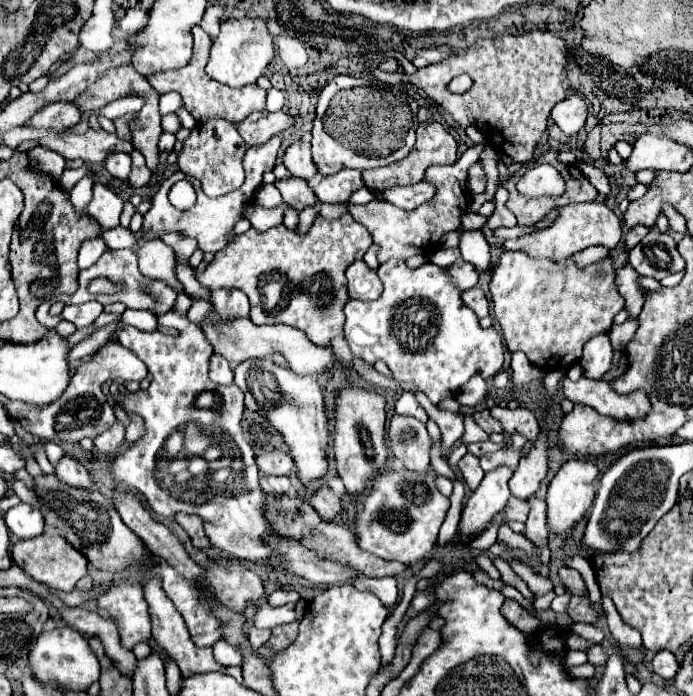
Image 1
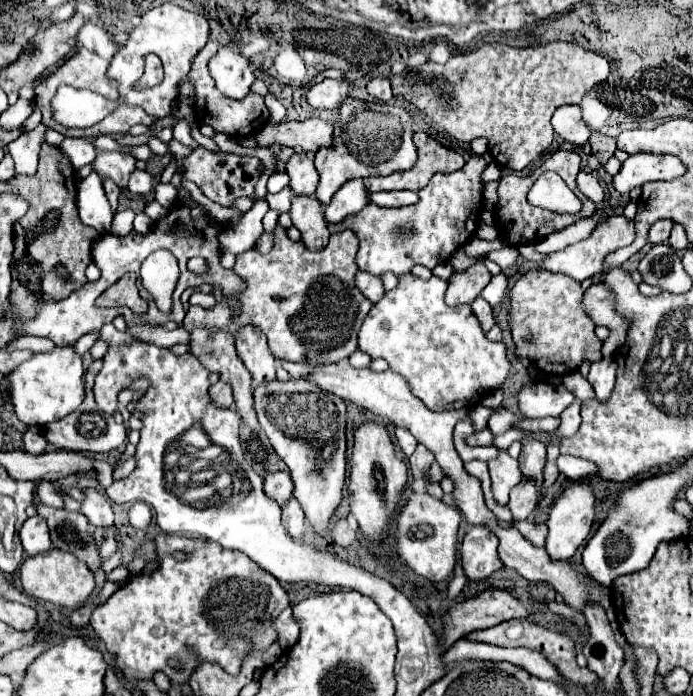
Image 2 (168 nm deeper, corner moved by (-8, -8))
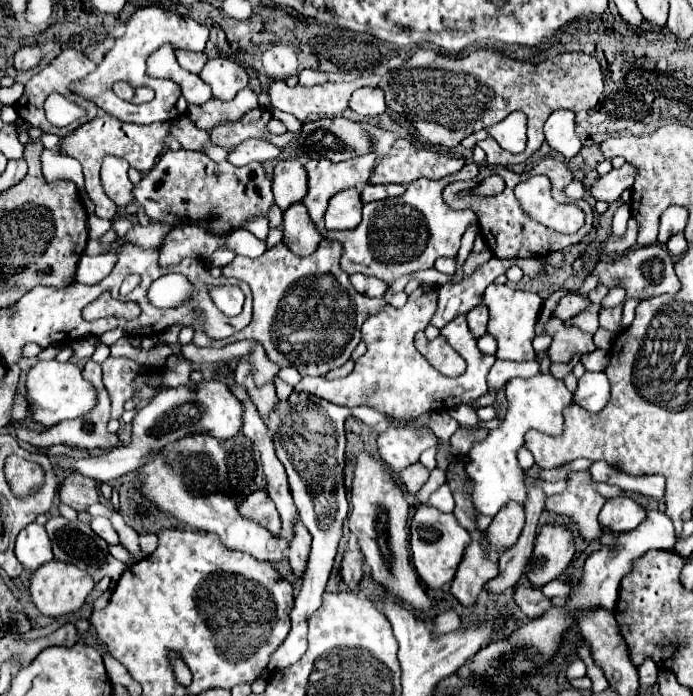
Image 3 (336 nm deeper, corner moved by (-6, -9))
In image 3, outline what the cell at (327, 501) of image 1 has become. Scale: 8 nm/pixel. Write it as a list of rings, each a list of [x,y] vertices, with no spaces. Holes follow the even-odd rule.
[[[349,550],[343,556],[343,564],[341,564],[341,578],[343,582],[349,586],[351,592],[357,592],[359,582],[363,578],[363,568],[361,568],[361,556],[359,554],[351,554]]]

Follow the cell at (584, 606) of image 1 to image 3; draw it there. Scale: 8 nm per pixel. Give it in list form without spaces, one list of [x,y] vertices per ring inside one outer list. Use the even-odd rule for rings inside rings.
[[[517,586],[513,592],[513,600],[521,608],[521,612],[529,618],[537,618],[547,610],[547,598],[539,588]]]

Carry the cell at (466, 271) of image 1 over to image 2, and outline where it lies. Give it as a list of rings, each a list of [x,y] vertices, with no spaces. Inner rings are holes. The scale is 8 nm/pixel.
[[[477,263],[469,267],[467,271],[457,271],[449,279],[449,289],[445,293],[445,303],[447,305],[463,305],[475,301],[485,285],[489,283],[491,273],[483,263]]]

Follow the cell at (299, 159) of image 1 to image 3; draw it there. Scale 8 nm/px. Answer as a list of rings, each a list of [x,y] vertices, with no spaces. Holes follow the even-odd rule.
[[[281,160],[273,170],[273,196],[281,210],[297,204],[307,194],[307,174],[299,160]]]

